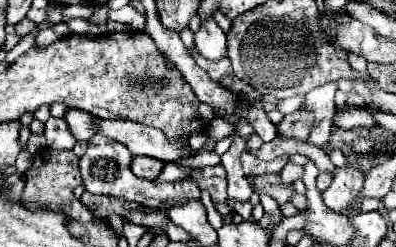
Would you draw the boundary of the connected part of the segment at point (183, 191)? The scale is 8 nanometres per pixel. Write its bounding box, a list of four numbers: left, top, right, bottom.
[79,134,201,208]

